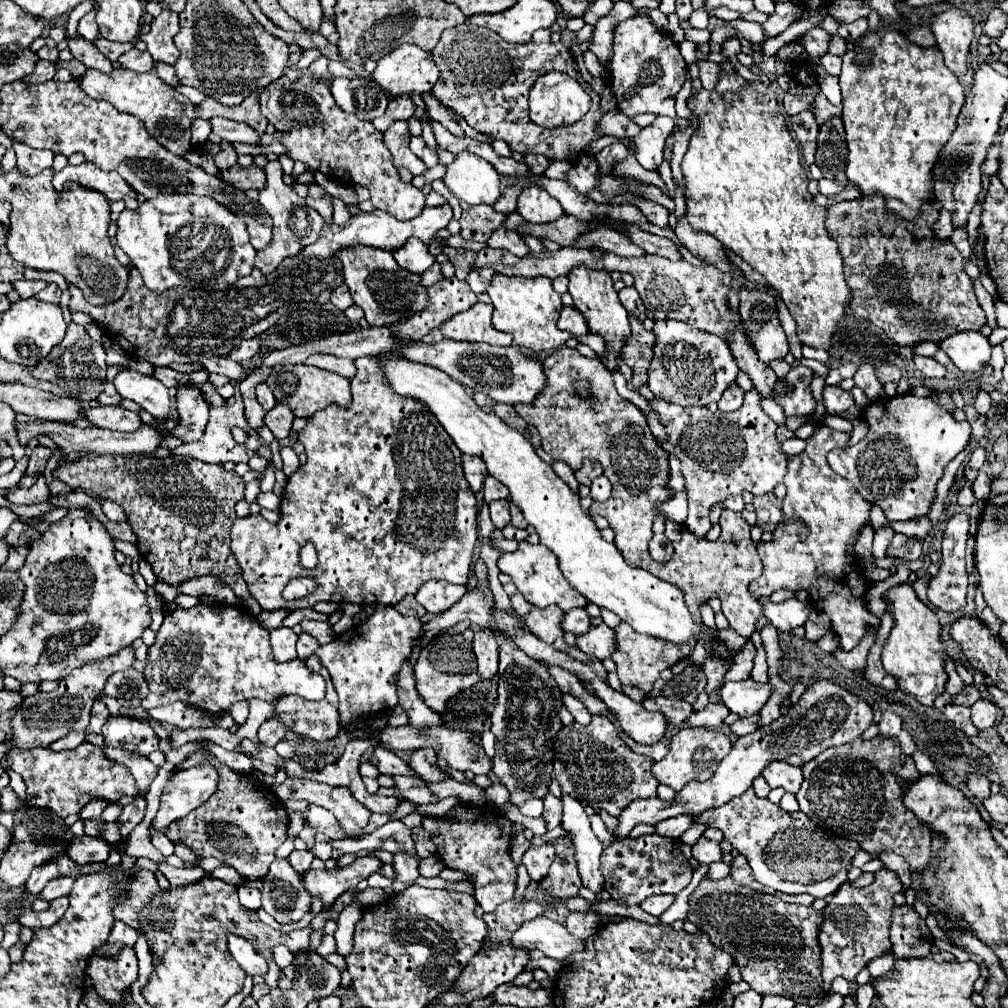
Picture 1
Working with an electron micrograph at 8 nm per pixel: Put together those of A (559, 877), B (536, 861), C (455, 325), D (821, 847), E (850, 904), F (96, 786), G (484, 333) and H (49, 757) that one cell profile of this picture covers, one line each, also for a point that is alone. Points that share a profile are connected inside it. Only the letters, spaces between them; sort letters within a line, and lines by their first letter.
A
B
C G
D
E
F H

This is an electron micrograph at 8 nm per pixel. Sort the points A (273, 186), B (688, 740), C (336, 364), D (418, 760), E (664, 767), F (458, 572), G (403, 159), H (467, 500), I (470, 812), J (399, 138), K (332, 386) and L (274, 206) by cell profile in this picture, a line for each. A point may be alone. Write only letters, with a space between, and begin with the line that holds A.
A L
B E
C
D
F H
G J
I
K

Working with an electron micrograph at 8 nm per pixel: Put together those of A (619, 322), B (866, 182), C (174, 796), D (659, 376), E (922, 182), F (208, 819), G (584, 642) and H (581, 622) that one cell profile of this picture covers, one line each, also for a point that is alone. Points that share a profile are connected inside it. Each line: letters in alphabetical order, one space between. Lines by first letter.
A
B E
C
D
F
G
H

